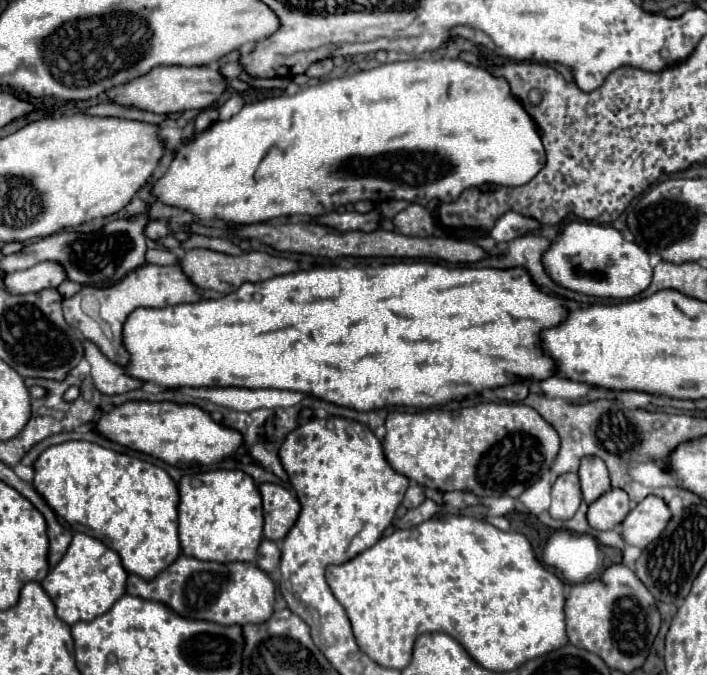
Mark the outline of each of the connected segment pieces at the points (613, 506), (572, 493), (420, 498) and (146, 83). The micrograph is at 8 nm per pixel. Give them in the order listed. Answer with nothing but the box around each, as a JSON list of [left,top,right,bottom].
[[586,488,630,530],[550,474,582,520],[402,484,426,508],[108,66,228,114]]

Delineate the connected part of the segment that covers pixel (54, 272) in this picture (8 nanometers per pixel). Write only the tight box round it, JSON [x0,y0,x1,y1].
[4,262,68,294]

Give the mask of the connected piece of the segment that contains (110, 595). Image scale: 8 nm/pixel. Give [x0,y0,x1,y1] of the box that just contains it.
[42,532,128,624]

